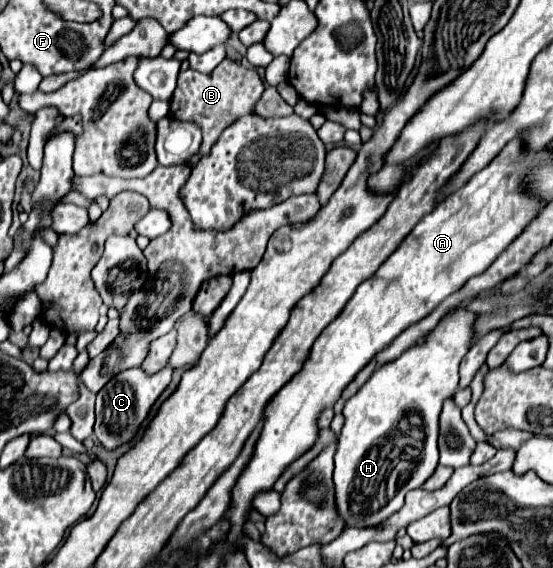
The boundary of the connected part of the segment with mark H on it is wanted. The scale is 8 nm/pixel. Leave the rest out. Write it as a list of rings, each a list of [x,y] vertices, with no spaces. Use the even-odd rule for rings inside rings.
[[[463,307],[443,319],[425,343],[413,345],[399,359],[379,367],[345,403],[343,429],[335,453],[335,497],[349,527],[373,527],[397,513],[409,491],[421,487],[435,471],[439,451],[439,407],[459,383],[459,363],[473,339],[475,315]]]

